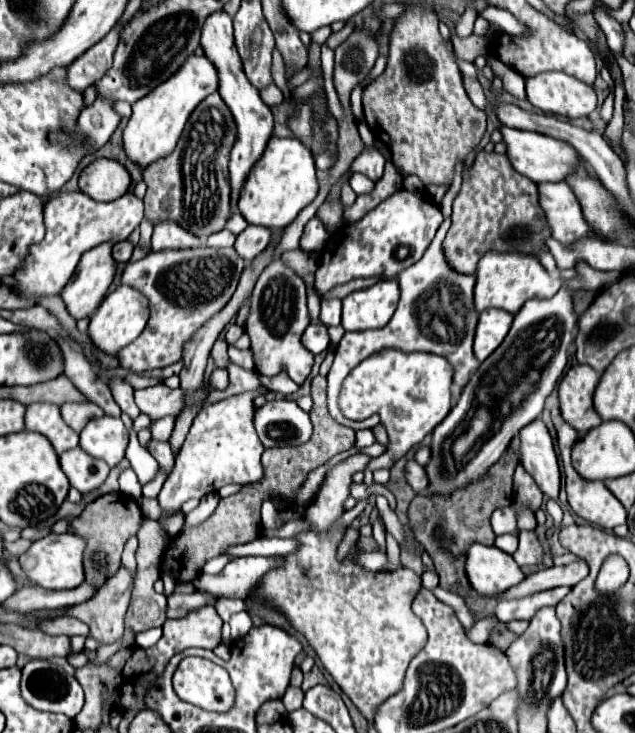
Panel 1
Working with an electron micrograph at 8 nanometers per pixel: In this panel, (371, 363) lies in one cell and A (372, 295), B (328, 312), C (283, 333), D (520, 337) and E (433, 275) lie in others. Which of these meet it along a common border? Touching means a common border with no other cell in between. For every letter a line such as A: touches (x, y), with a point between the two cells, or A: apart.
A: apart
B: apart
C: apart
D: touches (443, 418)
E: touches (401, 351)

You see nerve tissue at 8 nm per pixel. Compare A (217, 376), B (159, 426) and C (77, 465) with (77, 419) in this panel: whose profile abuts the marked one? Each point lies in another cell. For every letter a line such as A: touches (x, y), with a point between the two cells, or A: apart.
A: apart
B: apart
C: apart

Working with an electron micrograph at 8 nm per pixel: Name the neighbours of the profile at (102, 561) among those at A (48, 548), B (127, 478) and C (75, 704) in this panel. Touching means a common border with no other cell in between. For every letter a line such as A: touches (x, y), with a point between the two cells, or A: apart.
A: touches (84, 551)
B: touches (127, 494)
C: apart

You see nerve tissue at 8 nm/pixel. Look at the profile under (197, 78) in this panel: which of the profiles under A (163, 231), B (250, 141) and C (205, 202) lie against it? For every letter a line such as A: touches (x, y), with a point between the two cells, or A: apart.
A: apart
B: touches (215, 69)
C: touches (183, 129)

